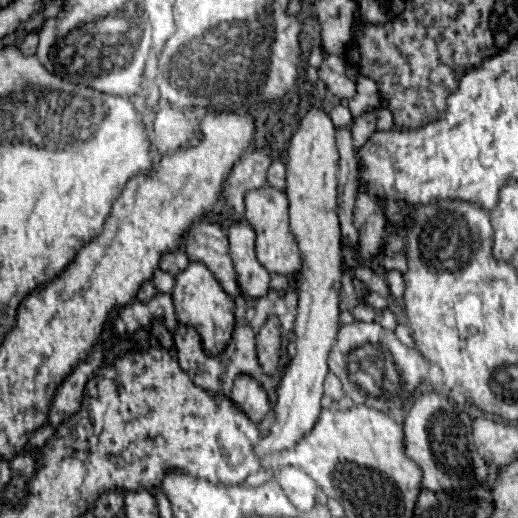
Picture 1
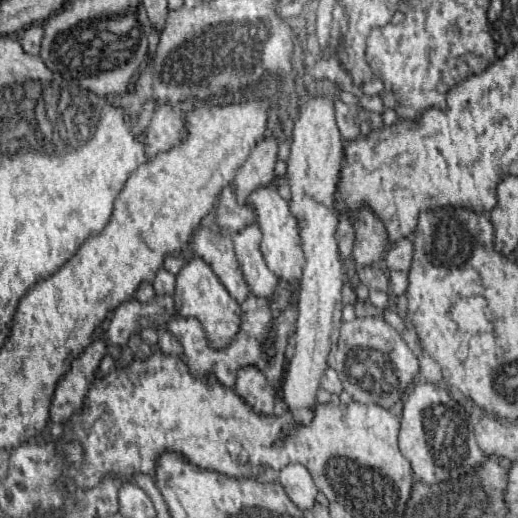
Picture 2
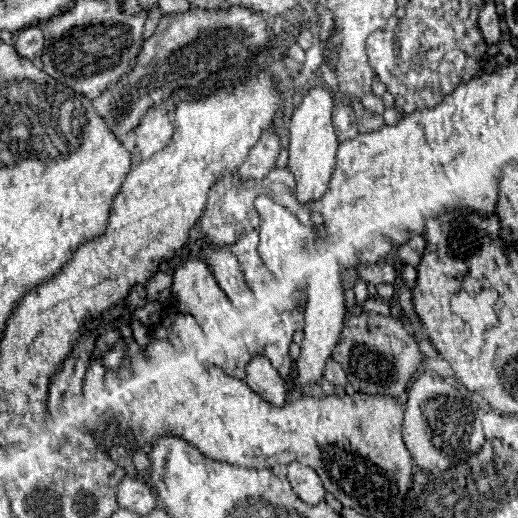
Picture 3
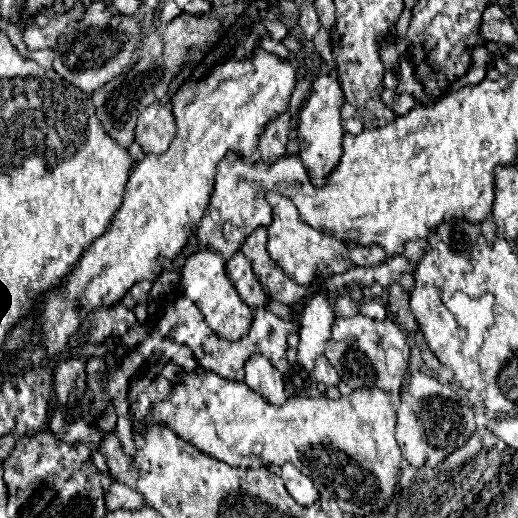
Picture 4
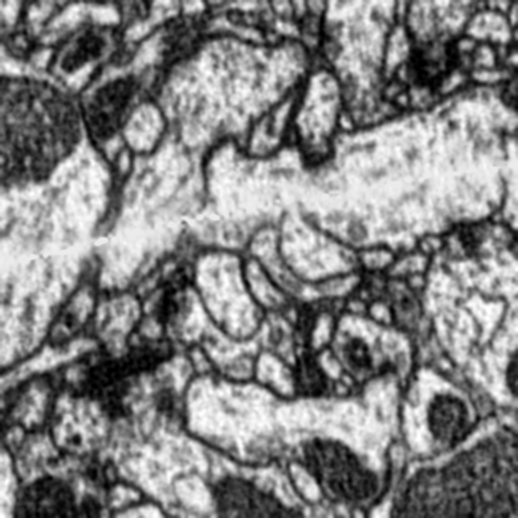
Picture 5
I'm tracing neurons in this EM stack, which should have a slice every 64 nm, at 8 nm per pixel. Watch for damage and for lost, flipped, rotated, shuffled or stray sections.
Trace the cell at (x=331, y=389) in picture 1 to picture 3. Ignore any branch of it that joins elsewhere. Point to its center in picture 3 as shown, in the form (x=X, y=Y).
(x=334, y=373)

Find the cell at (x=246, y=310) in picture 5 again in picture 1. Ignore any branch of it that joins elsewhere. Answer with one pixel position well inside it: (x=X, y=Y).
(x=199, y=300)

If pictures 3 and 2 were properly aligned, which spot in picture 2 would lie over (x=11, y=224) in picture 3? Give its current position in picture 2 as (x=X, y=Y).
(x=17, y=221)

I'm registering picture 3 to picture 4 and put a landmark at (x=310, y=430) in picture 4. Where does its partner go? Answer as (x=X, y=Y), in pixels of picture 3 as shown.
(x=316, y=427)

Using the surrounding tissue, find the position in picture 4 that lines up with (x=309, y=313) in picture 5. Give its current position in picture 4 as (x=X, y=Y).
(x=302, y=314)

